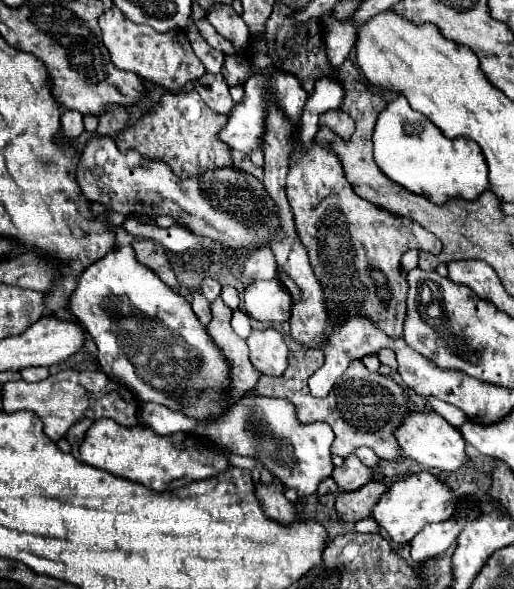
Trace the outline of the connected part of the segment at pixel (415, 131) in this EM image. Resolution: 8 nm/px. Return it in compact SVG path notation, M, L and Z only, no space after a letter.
M399 93L377 117L375 133L375 163L379 169L411 193L425 195L433 203L445 203L449 197L473 201L489 187L487 163L481 147L471 139L447 139L423 113L413 111L407 99Z

